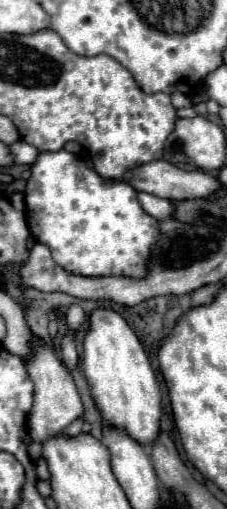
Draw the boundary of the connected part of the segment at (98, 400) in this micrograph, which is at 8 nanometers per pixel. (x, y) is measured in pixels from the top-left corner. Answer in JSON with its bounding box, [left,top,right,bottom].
[83,309,161,445]

